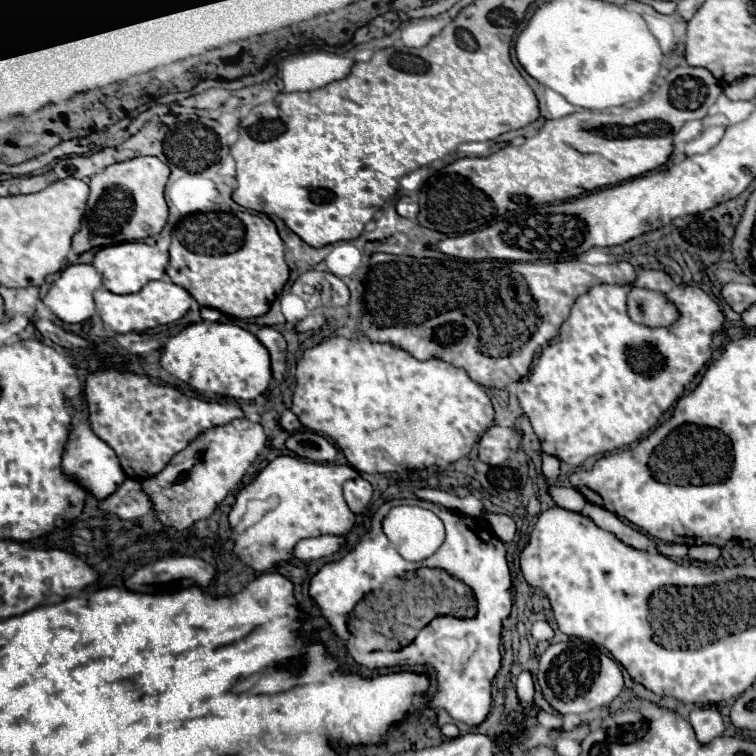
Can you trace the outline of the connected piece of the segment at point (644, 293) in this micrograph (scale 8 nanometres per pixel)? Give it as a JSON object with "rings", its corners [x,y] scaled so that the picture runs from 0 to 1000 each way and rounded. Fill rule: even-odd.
{"rings":[[[837,381],[829,397],[832,418],[853,431],[885,431],[896,421],[896,410],[880,392],[861,384]]]}

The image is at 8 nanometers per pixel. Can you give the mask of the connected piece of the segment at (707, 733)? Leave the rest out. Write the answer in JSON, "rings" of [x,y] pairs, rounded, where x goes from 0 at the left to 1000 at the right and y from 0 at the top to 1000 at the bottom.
{"rings":[[[946,933],[938,937],[922,937],[911,944],[911,955],[922,971],[922,979],[927,984],[938,984],[943,976],[954,974],[959,968],[956,950]]]}

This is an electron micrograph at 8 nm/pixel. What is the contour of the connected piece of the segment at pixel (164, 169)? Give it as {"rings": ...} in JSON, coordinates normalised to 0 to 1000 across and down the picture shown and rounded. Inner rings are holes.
{"rings":[[[184,206],[168,214],[147,217],[136,228],[120,233],[118,267],[107,302],[97,312],[97,331],[102,336],[120,328],[136,328],[157,320],[189,317],[194,312],[210,310],[221,296],[221,270],[216,262],[216,249],[224,235],[224,220],[213,217],[205,206]]]}

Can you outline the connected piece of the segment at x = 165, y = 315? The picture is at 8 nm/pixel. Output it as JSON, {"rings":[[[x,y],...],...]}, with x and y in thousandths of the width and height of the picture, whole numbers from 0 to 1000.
{"rings":[[[224,370],[197,373],[179,389],[149,389],[142,381],[131,381],[128,386],[123,386],[123,394],[126,394],[128,415],[134,418],[139,434],[157,439],[157,442],[189,439],[189,437],[205,434],[210,429],[231,426],[239,418],[245,418],[245,413],[253,407],[253,399],[255,399],[253,389],[245,381],[239,381]]]}

